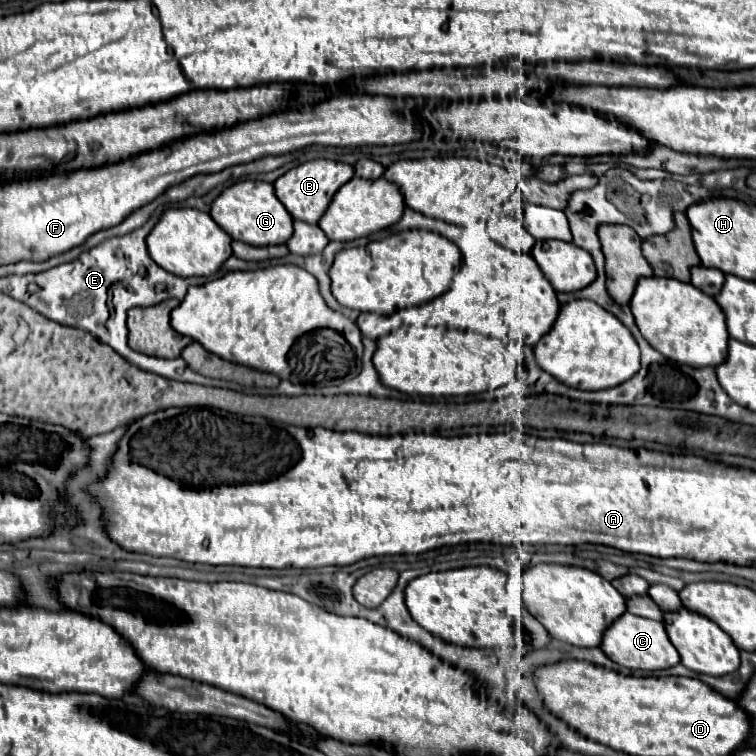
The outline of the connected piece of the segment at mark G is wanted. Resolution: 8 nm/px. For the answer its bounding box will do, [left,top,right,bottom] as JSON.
[211,180,293,246]

